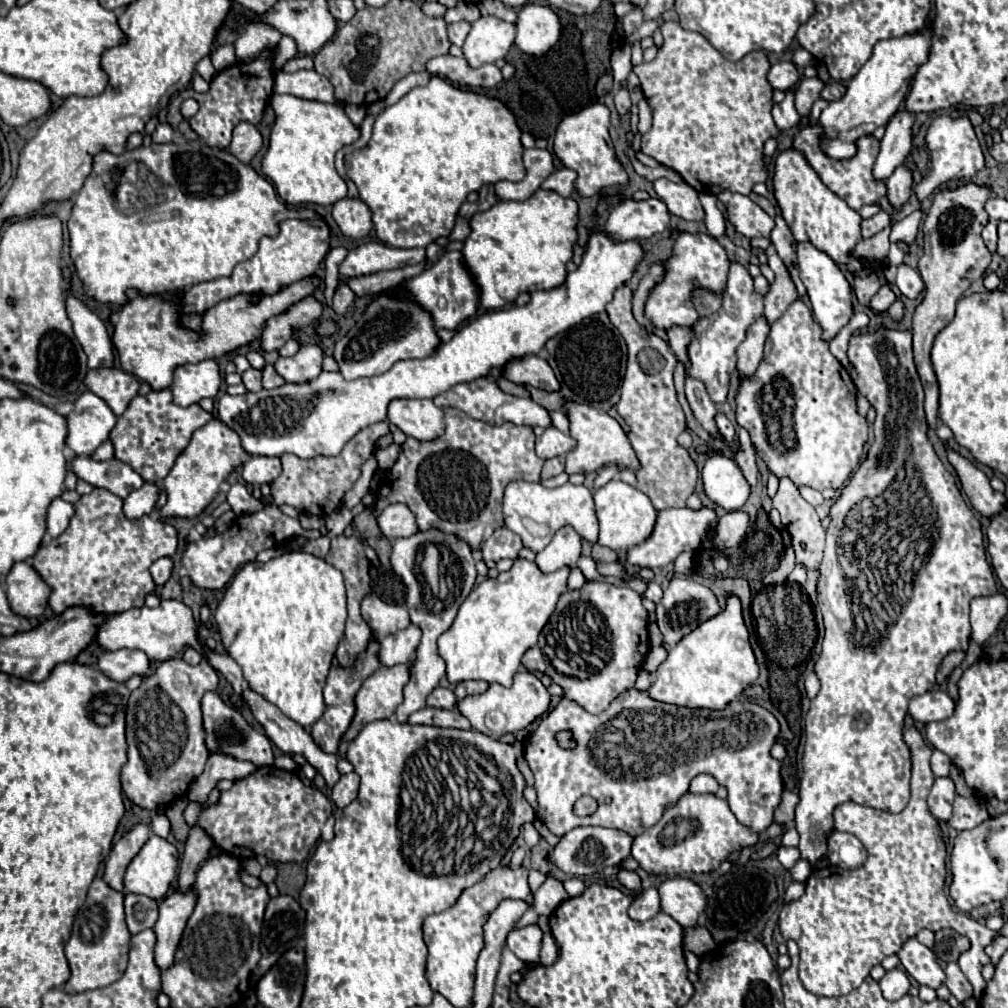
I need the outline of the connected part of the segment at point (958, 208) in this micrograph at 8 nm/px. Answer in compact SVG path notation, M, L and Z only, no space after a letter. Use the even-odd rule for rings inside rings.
M964 185L960 189L940 191L936 193L932 207L924 219L924 255L918 267L926 285L926 295L924 301L916 307L912 333L914 333L914 361L926 393L924 399L926 419L932 429L936 429L938 419L938 381L930 363L930 349L934 337L954 319L956 301L976 279L980 279L986 273L992 261L992 255L984 247L980 237L984 225L988 223L988 215L984 211L984 203L988 197L990 197L988 189L978 185Z

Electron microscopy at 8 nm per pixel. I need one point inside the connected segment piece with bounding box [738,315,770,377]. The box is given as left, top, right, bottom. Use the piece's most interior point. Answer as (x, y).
(750, 350)

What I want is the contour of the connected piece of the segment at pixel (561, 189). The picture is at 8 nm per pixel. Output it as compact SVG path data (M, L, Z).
M562 167L562 169L556 169L540 187L554 191L562 197L570 197L574 193L574 179L576 179L576 173L572 169Z

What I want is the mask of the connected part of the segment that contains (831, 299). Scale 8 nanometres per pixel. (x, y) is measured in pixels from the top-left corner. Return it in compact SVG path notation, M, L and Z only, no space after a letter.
M798 243L798 265L800 265L800 279L808 291L810 303L812 303L812 313L816 323L822 327L822 339L830 343L842 327L848 325L852 317L852 287L846 281L844 273L840 267L822 251L812 247L810 243Z

